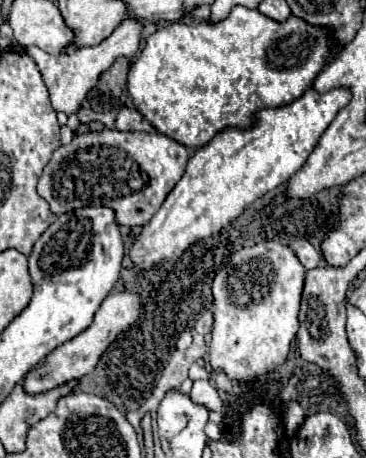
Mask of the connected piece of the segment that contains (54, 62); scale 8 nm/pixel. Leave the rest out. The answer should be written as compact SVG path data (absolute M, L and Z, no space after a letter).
M127 17L107 39L103 39L99 45L93 47L81 47L63 55L49 55L43 49L31 45L25 47L25 53L37 63L43 81L49 89L49 101L51 107L59 113L77 113L81 109L81 103L85 101L87 93L97 85L97 77L101 77L101 73L105 73L111 63L121 55L121 57L133 57L139 51L139 43L141 43L141 31L143 31L143 23L139 19Z

